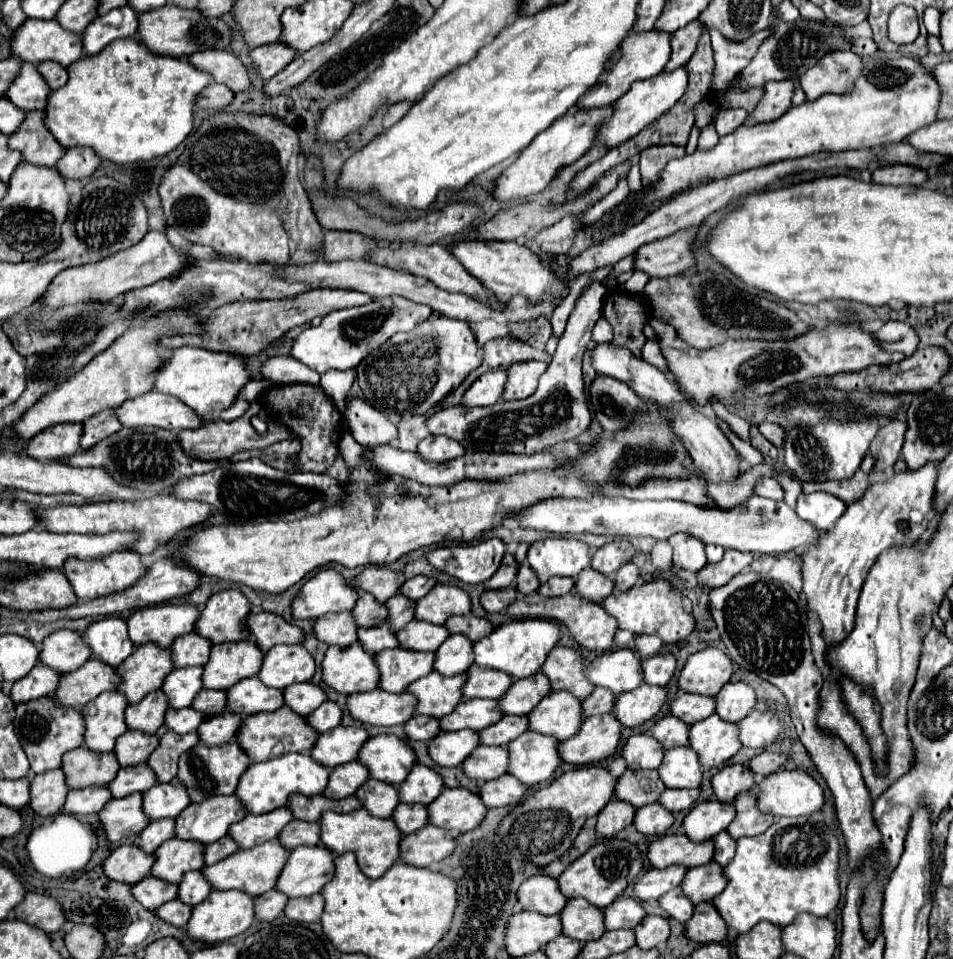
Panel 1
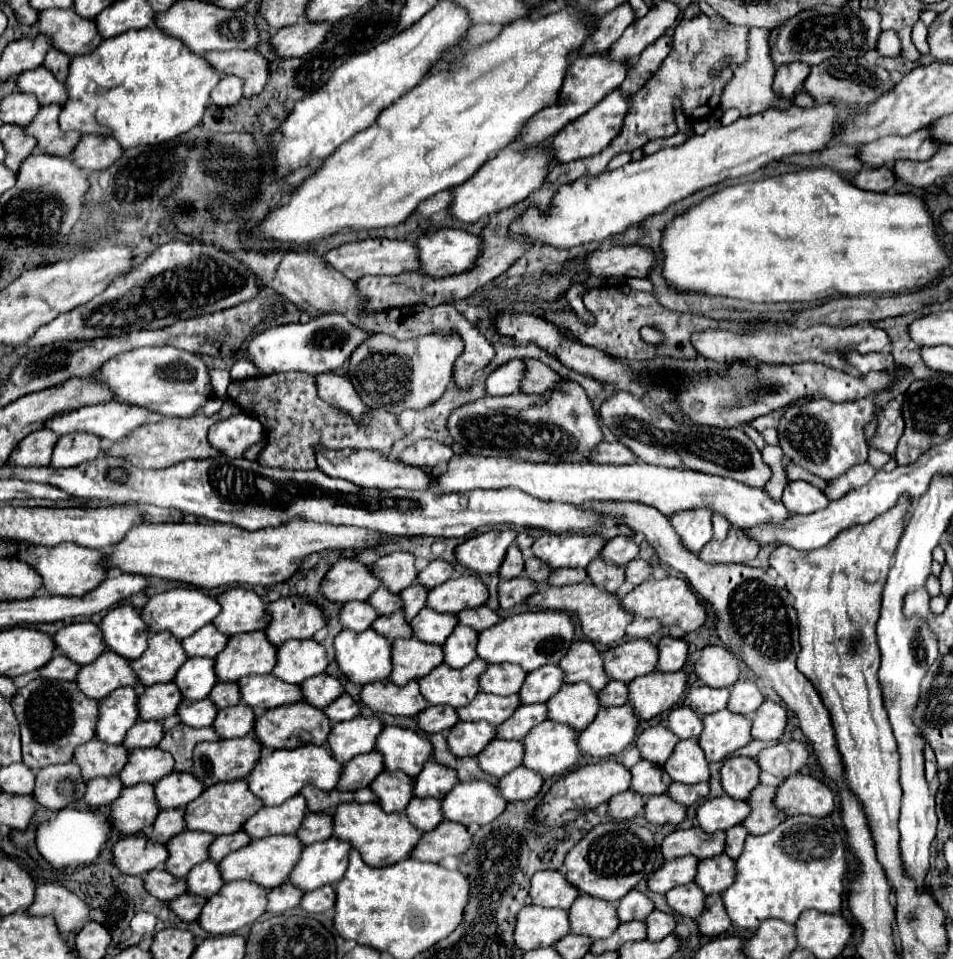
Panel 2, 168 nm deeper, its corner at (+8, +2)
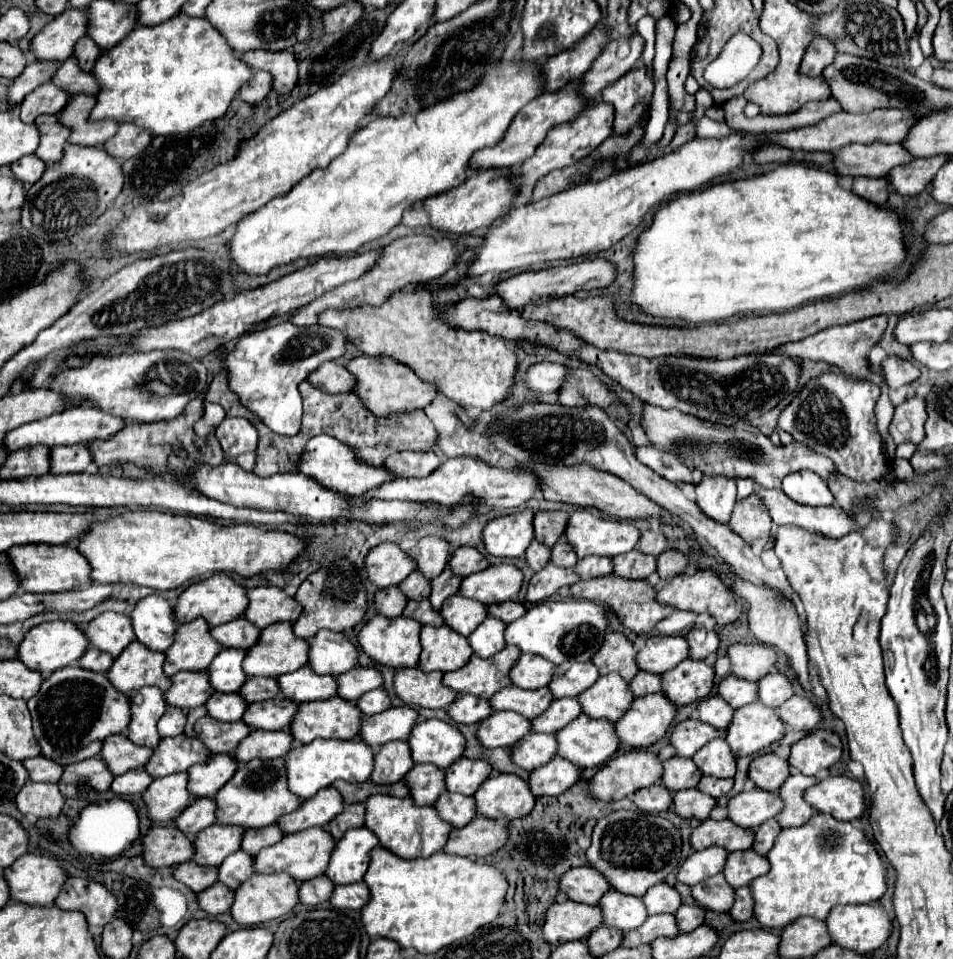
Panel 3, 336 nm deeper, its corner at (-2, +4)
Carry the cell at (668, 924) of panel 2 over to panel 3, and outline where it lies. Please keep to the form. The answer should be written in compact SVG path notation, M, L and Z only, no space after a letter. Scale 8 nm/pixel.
M683 905L683 907L677 911L679 929L685 931L685 933L697 929L699 925L703 925L703 921L705 921L705 909L699 907L699 905Z

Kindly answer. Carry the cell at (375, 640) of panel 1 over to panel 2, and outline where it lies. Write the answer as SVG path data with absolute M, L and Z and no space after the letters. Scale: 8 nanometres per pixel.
M403 611L391 613L391 615L383 615L379 617L373 625L371 625L377 633L381 633L385 639L395 641L395 639L409 639L411 637L411 629L403 617Z

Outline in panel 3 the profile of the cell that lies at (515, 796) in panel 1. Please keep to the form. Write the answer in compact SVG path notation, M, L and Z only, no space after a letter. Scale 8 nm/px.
M555 757L547 765L531 771L531 791L539 795L559 795L567 791L571 785L575 785L581 779L583 769L575 767L575 763Z

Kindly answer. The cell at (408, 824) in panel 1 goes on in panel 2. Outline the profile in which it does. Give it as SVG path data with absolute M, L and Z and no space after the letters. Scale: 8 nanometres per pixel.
M427 797L427 799L411 799L407 809L405 809L405 815L409 817L411 825L417 825L417 829L425 831L425 829L435 829L439 823L441 823L441 811L439 811L439 805L441 801L439 799L433 799L433 797Z

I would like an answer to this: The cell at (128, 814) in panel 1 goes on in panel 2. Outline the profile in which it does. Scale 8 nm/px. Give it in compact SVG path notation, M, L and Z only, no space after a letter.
M149 783L123 789L121 797L117 797L117 801L113 801L111 805L113 827L121 835L135 835L145 827L149 829L159 813L153 797L153 785Z

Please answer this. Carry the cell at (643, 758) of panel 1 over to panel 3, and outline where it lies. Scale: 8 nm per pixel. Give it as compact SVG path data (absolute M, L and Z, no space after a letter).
M687 719L673 729L671 745L677 749L677 755L693 757L695 751L699 751L705 743L723 735L725 731L717 731L709 723L703 723L699 719Z

